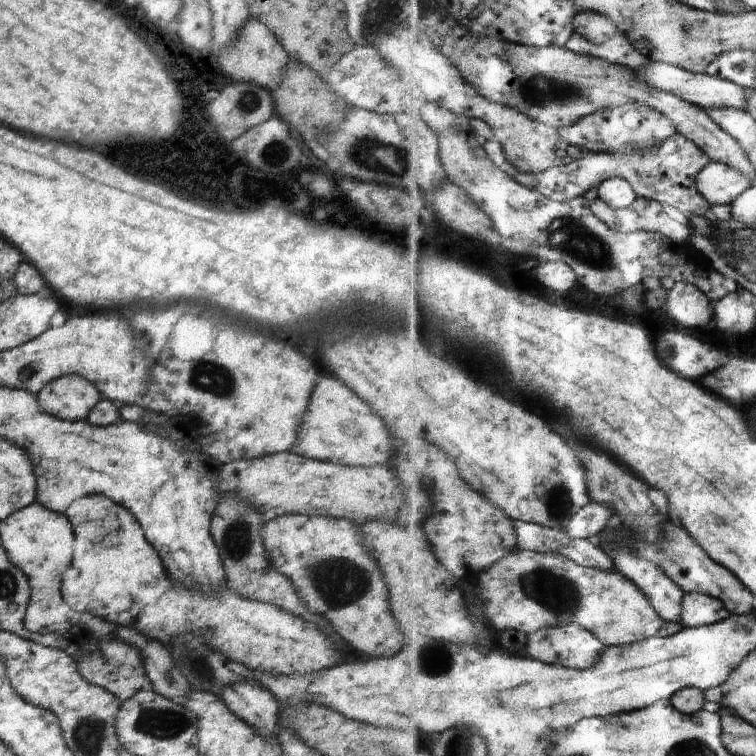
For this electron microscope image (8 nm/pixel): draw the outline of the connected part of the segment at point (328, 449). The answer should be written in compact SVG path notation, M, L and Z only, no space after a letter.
M336 376L320 377L310 393L292 452L306 459L332 462L345 467L386 464L393 456L397 439L389 433L383 420L372 412L372 408L352 392Z

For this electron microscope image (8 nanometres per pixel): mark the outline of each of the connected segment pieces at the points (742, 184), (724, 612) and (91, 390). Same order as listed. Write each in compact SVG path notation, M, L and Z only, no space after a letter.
M712 162L698 178L698 186L712 204L732 204L752 186L752 180L732 166Z
M704 593L686 594L682 613L686 627L708 626L731 616L731 610L722 599Z
M69 374L43 385L36 394L42 410L65 421L86 421L100 392L88 379Z

